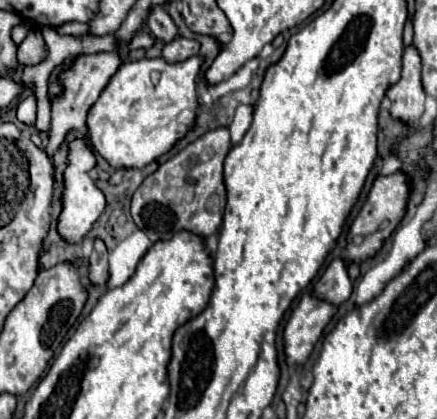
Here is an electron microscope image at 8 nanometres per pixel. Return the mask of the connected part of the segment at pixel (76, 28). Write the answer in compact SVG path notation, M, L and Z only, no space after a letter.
M70 22L55 28L62 35L82 35L88 32L87 23Z

